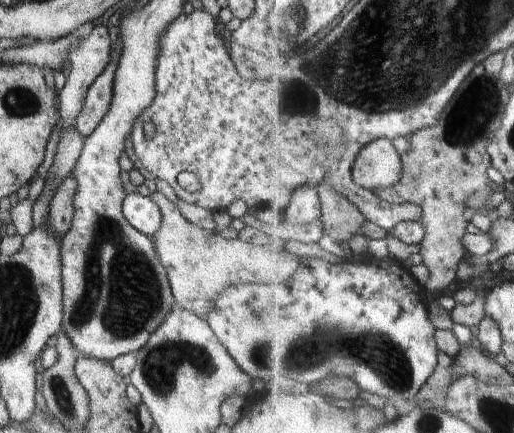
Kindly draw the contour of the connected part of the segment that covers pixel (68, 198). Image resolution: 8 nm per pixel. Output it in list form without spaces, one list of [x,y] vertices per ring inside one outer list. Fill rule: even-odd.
[[[72,169],[53,195],[50,205],[49,229],[51,229],[55,235],[59,235],[59,239],[61,239],[71,227],[75,209],[75,207],[73,207],[75,191],[77,191],[77,183],[75,183]]]

